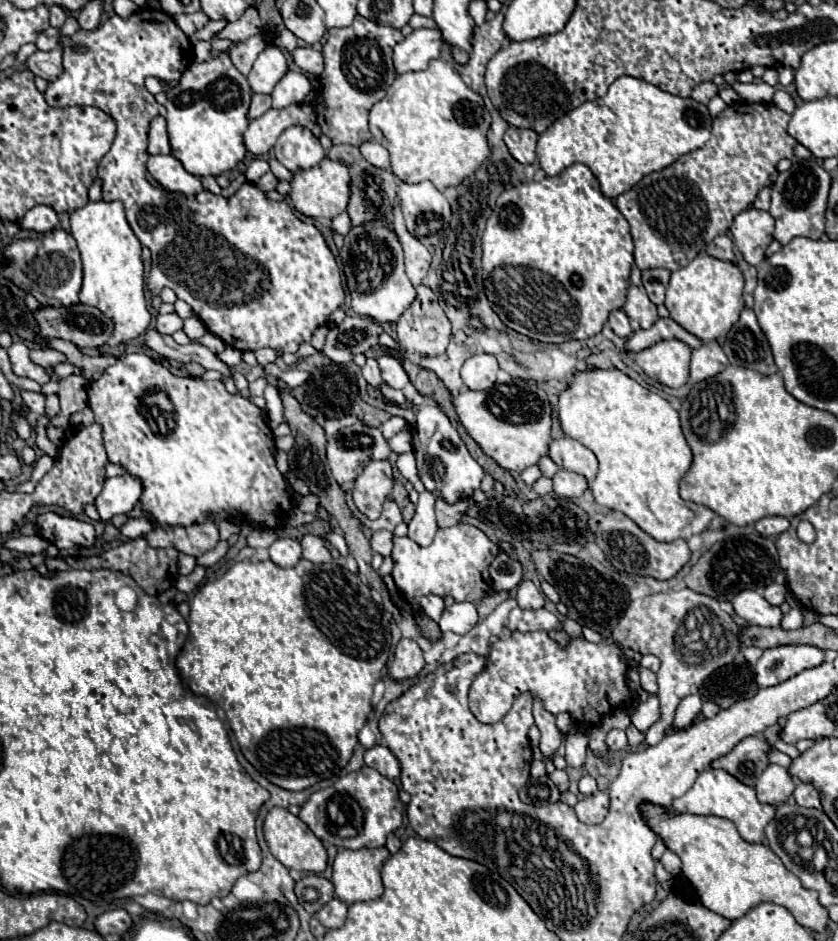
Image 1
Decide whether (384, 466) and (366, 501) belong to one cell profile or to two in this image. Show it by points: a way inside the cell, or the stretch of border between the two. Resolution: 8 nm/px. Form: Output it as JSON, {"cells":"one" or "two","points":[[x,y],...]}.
{"cells":"one","points":[[376,469]]}

